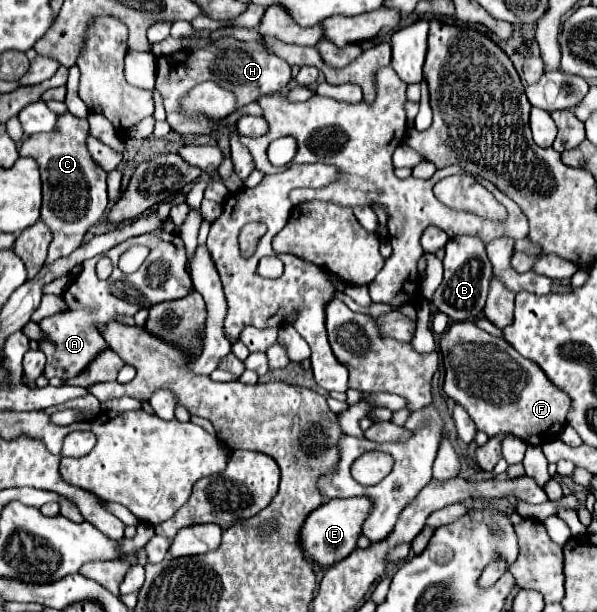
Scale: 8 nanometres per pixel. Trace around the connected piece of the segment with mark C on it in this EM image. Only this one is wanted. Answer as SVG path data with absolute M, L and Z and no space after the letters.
M69 111L59 115L57 129L53 133L35 133L27 137L21 145L21 157L31 157L37 161L43 183L43 207L41 219L53 231L53 243L49 245L47 265L73 253L87 233L89 227L99 223L107 211L107 173L91 159L85 139L89 135L87 119L79 119Z

